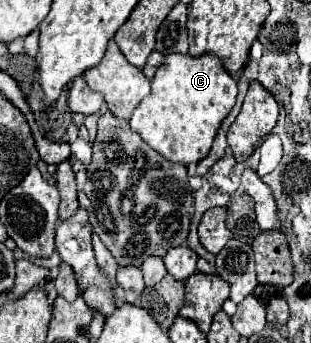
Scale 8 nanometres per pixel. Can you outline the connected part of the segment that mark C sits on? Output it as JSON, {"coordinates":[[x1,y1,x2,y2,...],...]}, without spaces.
{"coordinates":[[170,53,166,55,164,63,158,67,154,79,152,79,152,91,146,95,140,105,134,109,130,117,130,127,140,133,140,137,158,153,162,153,172,163,194,163,208,155,214,135,224,121,224,117,230,113,236,101,236,79,224,69,220,57,214,55,182,55,182,53]]}

